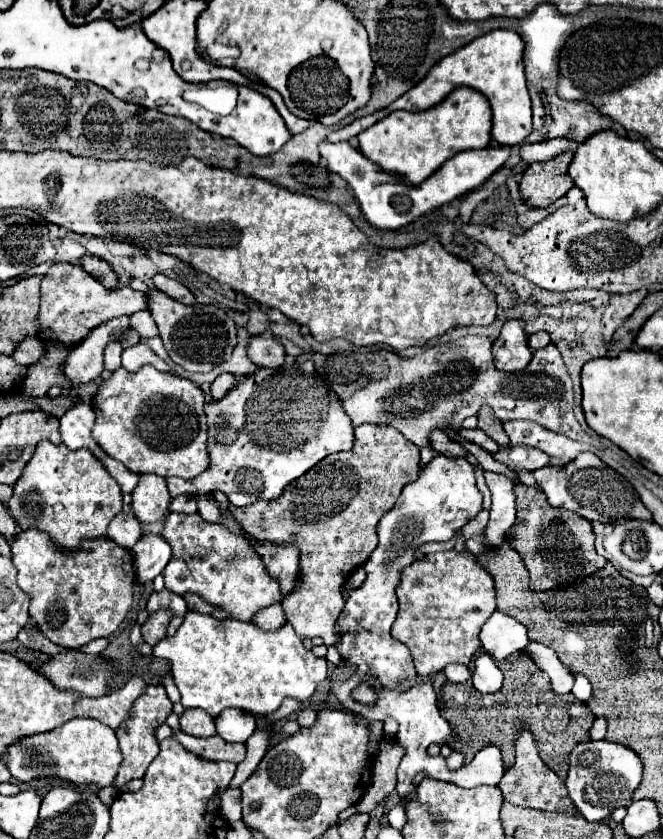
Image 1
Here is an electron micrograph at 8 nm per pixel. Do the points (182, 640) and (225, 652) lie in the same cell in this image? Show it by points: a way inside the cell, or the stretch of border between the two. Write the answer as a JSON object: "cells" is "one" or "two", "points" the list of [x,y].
{"cells":"one","points":[[186,651],[205,655]]}

